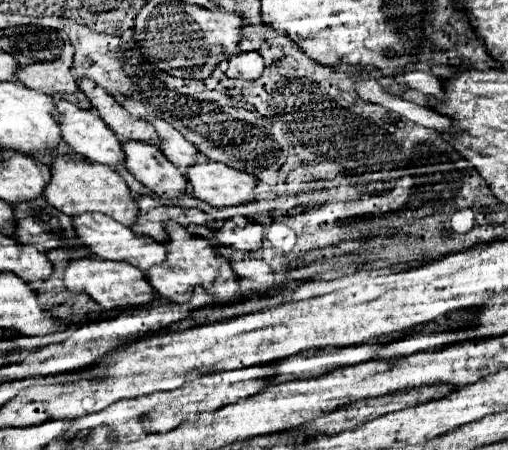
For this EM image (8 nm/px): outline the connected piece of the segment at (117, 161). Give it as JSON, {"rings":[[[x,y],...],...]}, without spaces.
{"rings":[[[60,99],[56,107],[60,111],[62,137],[76,153],[110,167],[124,165],[126,157],[122,143],[98,115],[94,115],[92,111],[78,109],[64,99]]]}

